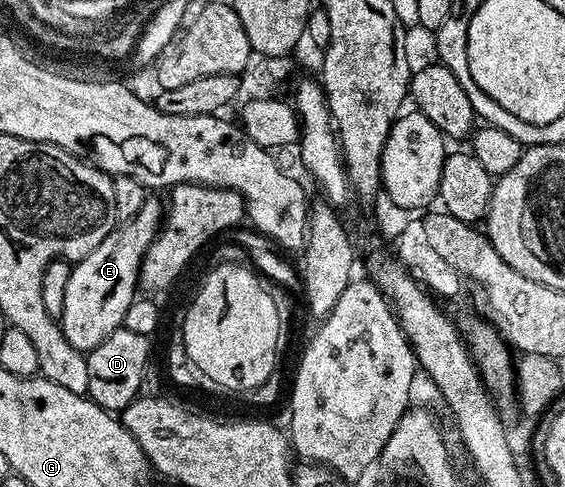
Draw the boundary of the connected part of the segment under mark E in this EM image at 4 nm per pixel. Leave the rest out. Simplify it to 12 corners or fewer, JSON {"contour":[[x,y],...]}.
{"contour":[[148,199],[71,268],[60,324],[87,354],[140,289],[163,220]]}

